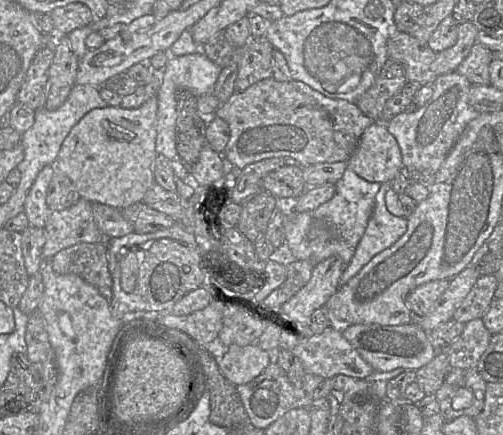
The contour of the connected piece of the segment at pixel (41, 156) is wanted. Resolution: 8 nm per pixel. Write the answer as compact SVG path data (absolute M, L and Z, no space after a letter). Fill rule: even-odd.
M74 84L65 102L58 109L37 110L33 125L22 134L21 146L24 150L24 159L16 167L21 175L16 190L28 193L39 172L45 166L55 166L61 145L72 127L89 111L106 106L108 104L99 96L99 88L87 84Z

